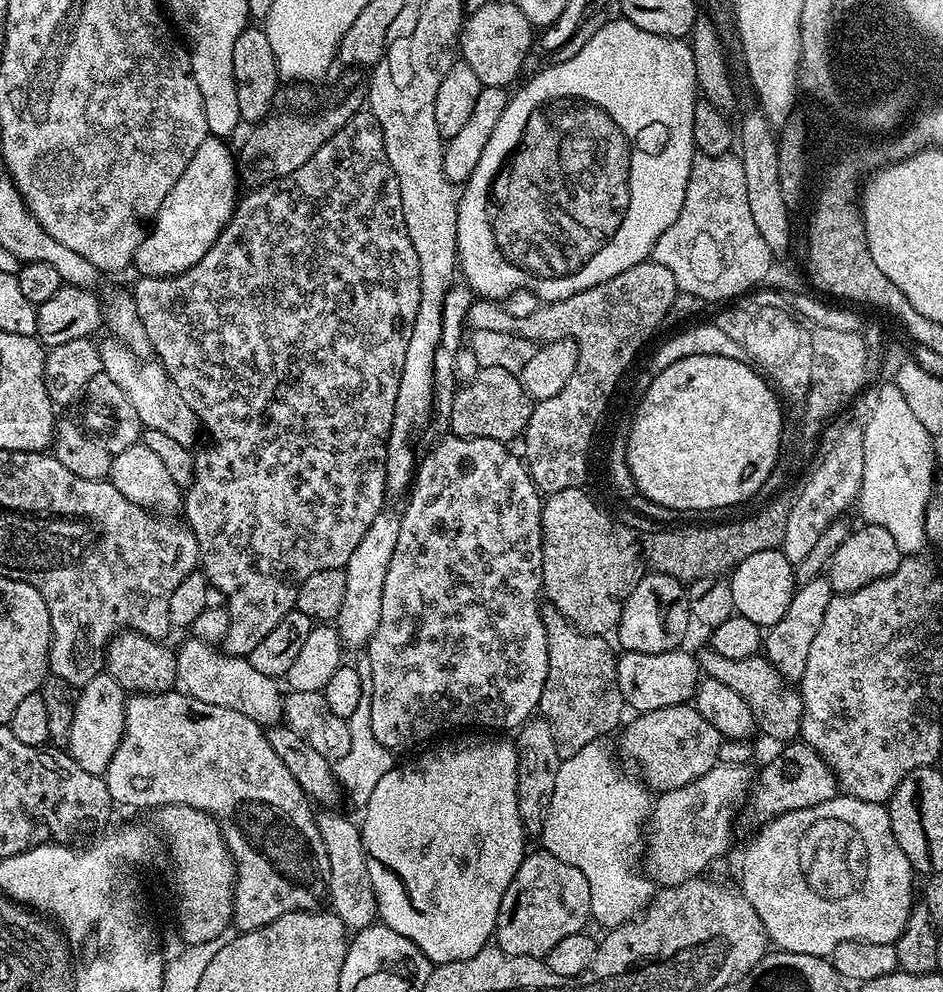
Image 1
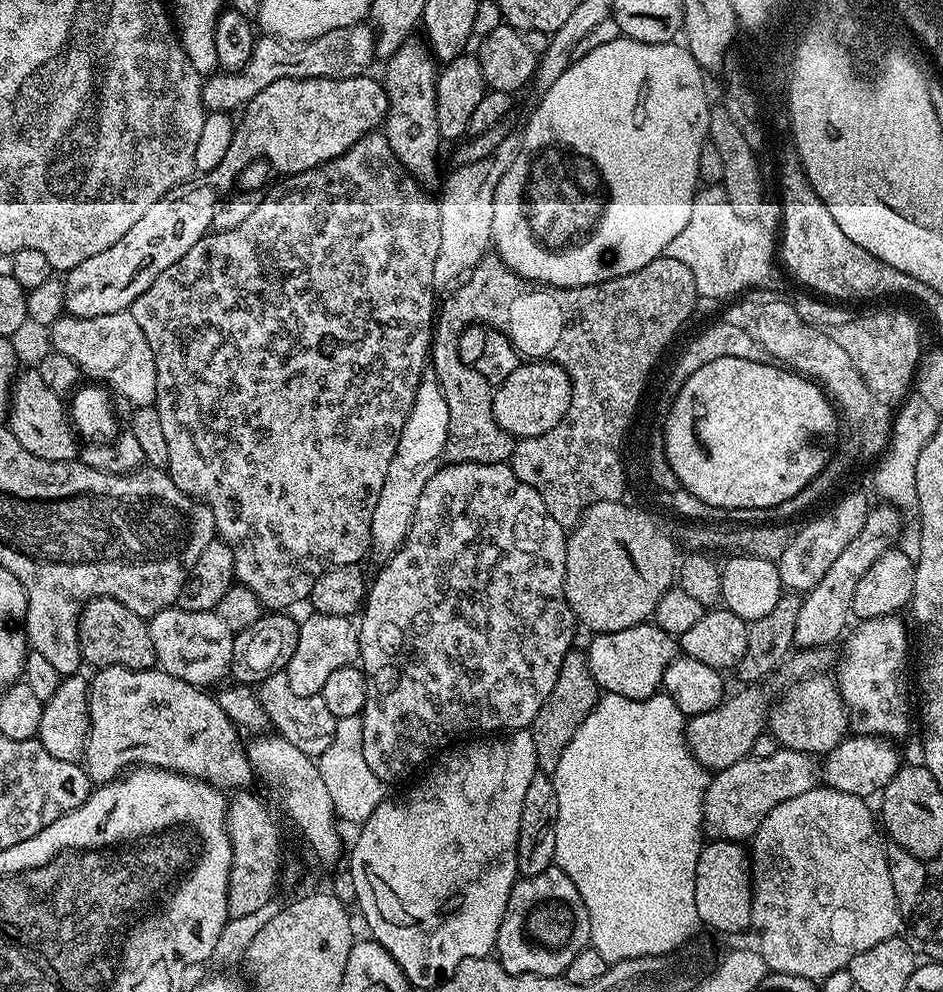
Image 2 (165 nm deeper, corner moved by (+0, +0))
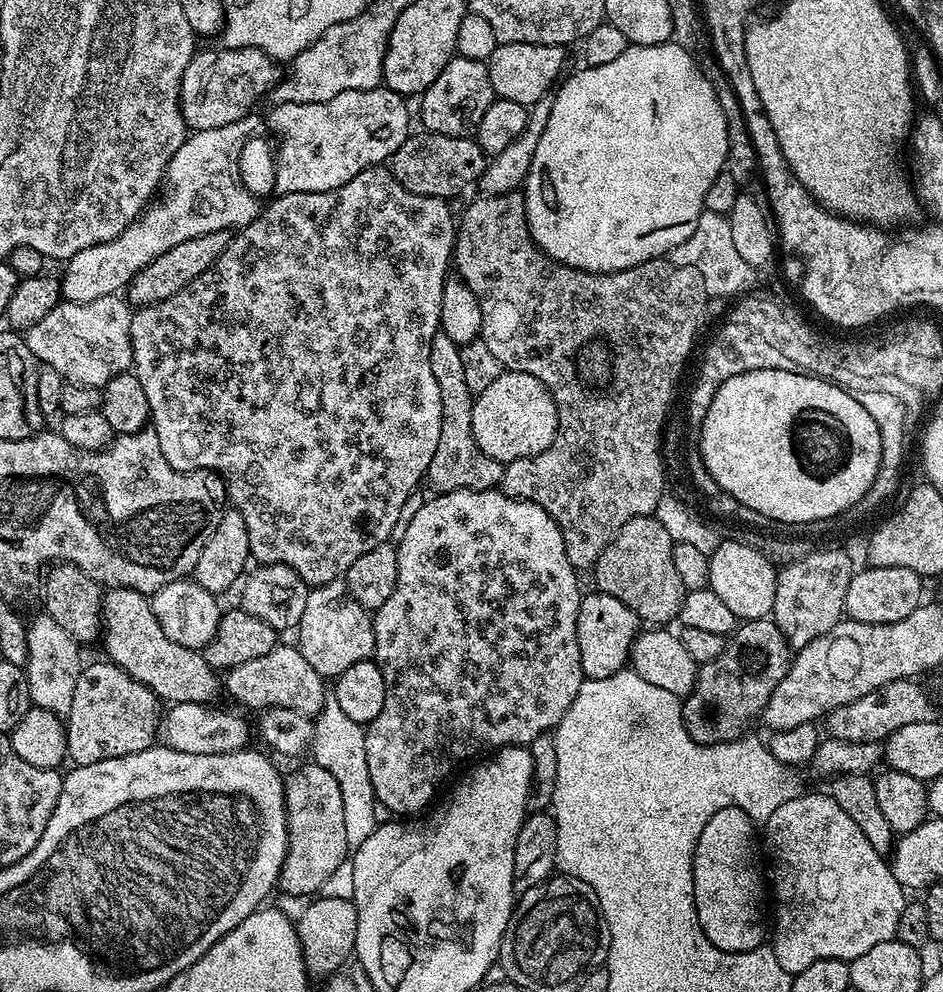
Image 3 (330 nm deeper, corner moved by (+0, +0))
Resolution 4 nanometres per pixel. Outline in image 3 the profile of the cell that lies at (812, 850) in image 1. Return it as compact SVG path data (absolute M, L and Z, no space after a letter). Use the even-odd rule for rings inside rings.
M812 792L809 796L808 793L802 794L790 802L782 802L782 806L778 806L778 810L774 810L774 814L770 814L770 818L763 825L762 840L766 845L767 859L768 856L772 859L772 868L770 864L770 892L771 895L772 892L776 895L776 925L773 928L771 925L770 928L770 947L778 958L778 966L782 966L782 970L795 974L806 970L806 966L814 966L814 962L819 960L851 962L857 960L862 954L866 954L866 950L878 946L878 942L896 939L898 918L902 915L906 903L906 897L904 897L906 896L906 889L894 878L889 861L880 856L878 850L874 850L874 846L870 846L866 834L862 834L862 830L858 830L858 822L853 822L842 811L842 806L838 806L838 802L834 802L831 794L824 793L823 796L820 792Z

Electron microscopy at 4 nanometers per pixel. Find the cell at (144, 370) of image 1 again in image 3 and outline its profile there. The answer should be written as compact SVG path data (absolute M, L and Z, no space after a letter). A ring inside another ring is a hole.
M119 295L94 298L85 304L61 302L38 326L28 329L26 339L37 361L58 370L67 383L103 389L110 378L132 368L132 313L127 299Z

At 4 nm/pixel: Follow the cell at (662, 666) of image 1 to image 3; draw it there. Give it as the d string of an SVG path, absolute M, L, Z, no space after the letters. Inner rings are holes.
M599 590L581 595L578 606L578 654L587 679L610 678L610 674L625 671L632 655L632 644L642 631L642 621L618 598Z

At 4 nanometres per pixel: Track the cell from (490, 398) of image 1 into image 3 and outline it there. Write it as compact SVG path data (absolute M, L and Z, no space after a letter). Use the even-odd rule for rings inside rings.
M437 332L434 342L430 342L430 370L434 379L438 381L438 395L442 398L442 434L438 434L438 450L434 450L434 458L430 458L430 466L426 477L426 484L433 489L433 493L453 492L454 490L490 490L499 489L504 482L504 464L490 458L474 442L472 429L472 401L474 394L470 386L466 386L466 373L462 366L461 345L450 342L444 332Z

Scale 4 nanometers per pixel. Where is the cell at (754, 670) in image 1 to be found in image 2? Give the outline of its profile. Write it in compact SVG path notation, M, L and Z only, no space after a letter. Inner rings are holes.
M813 674L793 684L796 685L781 700L779 697L773 703L768 714L767 731L778 738L781 748L795 752L823 754L834 750L850 732L848 708L840 687L828 674Z

